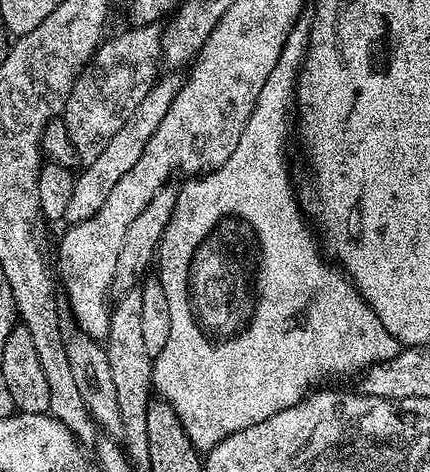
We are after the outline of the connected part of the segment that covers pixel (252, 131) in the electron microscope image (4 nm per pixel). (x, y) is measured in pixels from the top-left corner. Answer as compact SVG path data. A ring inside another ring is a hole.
M302 17L291 29L287 45L283 45L283 53L279 53L279 61L275 61L275 69L271 69L271 77L267 77L263 84L259 101L239 137L239 145L235 145L235 153L231 153L219 169L180 184L173 216L157 246L155 271L167 293L171 331L167 343L153 361L153 390L175 409L187 437L191 437L202 453L208 453L233 433L259 425L259 421L267 421L267 417L301 402L321 385L316 383L333 379L336 375L349 375L352 371L364 372L366 367L387 361L403 349L397 339L387 333L383 321L375 317L375 309L367 305L348 275L323 254L318 236L307 222L295 187L289 180L285 142L289 139L289 111L291 115L295 84L305 61L305 50L309 47L309 25L310 20ZM275 187L281 187L281 193L285 193L285 237L273 266L270 263L261 265L261 311L257 311L257 323L249 327L249 335L245 335L241 343L233 343L233 347L217 347L217 351L213 351L201 335L193 335L193 319L189 319L189 307L185 307L185 267L189 267L189 255L193 255L197 239L207 232L207 219L216 221L219 215L237 211L241 201L257 201L257 193L273 193Z

